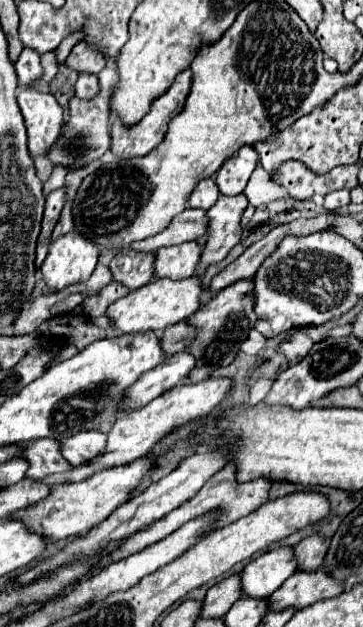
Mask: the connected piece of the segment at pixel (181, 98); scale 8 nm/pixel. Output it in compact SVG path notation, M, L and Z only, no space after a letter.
M187 69L183 73L177 75L175 83L171 85L171 89L161 95L159 99L153 101L151 105L151 111L133 127L125 127L119 123L119 119L113 121L113 127L111 127L111 153L119 159L131 159L131 157L141 157L141 155L147 155L149 151L153 151L163 139L165 139L165 133L167 133L167 125L169 121L179 113L183 111L183 105L185 105L185 99L191 91L191 79L193 79L193 73Z

